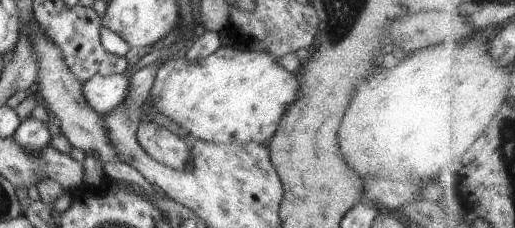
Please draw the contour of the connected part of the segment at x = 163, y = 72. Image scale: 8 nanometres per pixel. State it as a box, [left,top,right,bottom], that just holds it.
[148,47,298,145]

